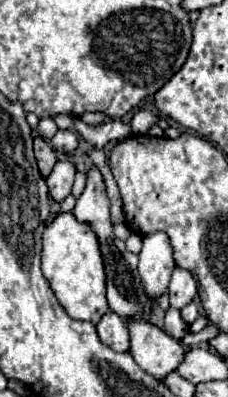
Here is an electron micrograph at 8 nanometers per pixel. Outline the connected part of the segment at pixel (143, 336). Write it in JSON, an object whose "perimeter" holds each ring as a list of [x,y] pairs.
{"perimeter":[[[128,321],[128,329],[130,353],[148,375],[164,381],[164,375],[178,371],[186,355],[180,341],[148,321]]]}

